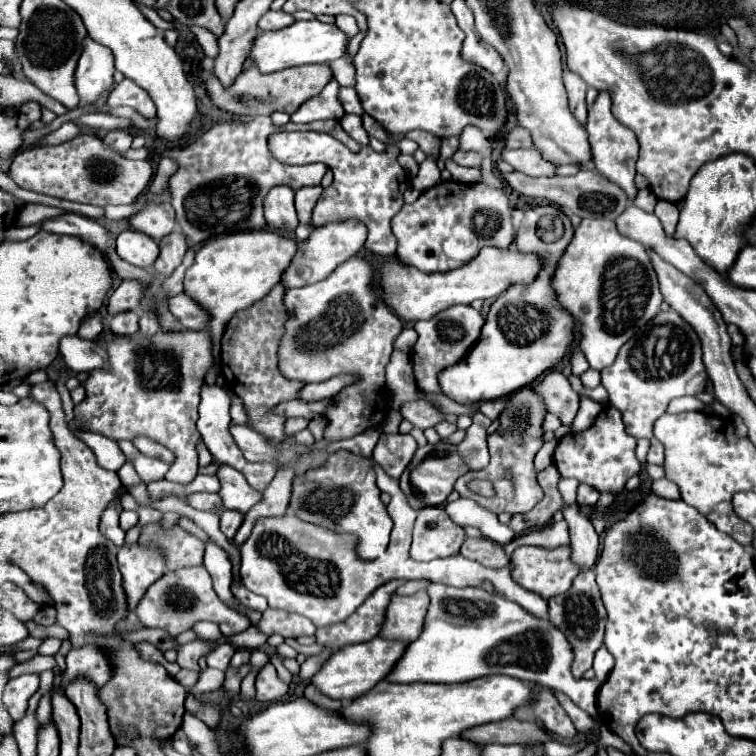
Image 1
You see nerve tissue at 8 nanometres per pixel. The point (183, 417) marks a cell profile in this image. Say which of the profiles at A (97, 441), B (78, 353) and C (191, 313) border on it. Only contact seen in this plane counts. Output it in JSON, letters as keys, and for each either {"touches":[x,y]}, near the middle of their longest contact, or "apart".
{"A":{"touches":[98,434]},"B":{"touches":[105,362]},"C":{"touches":[194,329]}}

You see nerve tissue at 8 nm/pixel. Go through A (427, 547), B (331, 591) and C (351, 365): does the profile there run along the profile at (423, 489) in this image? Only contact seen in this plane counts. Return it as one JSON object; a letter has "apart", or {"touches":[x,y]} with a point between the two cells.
{"A":{"touches":[430,505]},"B":{"touches":[408,501]},"C":"apart"}

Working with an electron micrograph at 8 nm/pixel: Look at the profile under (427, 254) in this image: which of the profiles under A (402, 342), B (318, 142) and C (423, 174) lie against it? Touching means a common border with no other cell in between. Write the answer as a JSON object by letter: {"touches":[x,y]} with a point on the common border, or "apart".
{"A":"apart","B":{"touches":[392,230]},"C":{"touches":[432,186]}}

